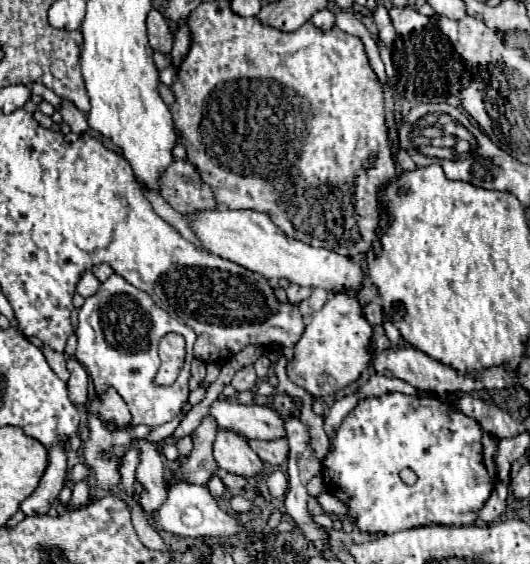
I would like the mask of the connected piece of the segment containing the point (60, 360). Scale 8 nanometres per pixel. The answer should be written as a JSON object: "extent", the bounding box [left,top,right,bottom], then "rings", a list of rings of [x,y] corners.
{"extent":[28,338,70,382],"rings":[[[28,338],[28,340],[44,352],[46,362],[48,362],[48,366],[54,370],[54,374],[56,374],[58,378],[62,378],[64,382],[68,382],[68,376],[70,376],[70,374],[68,374],[68,370],[66,370],[66,356],[54,352],[54,350],[50,350],[50,348],[48,348],[46,344],[42,344],[38,338]]]}

